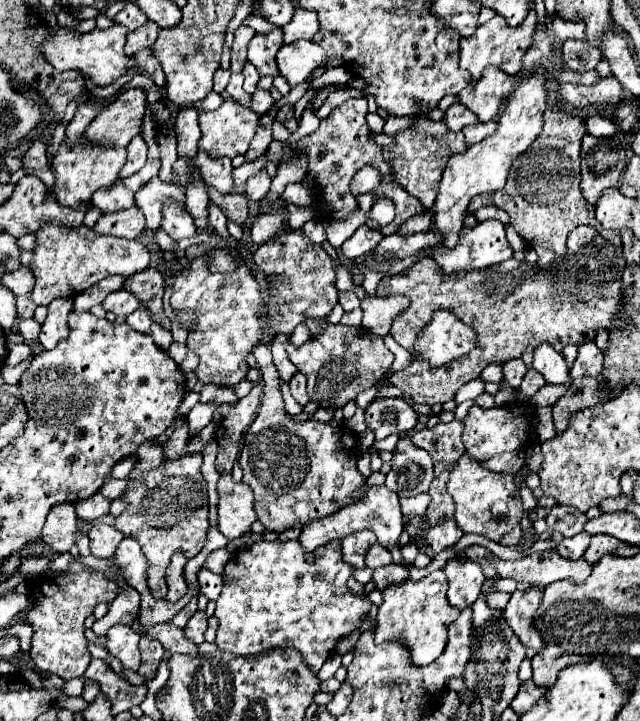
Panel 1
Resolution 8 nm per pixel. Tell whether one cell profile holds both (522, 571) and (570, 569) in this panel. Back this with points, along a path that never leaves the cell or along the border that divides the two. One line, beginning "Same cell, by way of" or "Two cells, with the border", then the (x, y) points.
Same cell, by way of (545, 574)

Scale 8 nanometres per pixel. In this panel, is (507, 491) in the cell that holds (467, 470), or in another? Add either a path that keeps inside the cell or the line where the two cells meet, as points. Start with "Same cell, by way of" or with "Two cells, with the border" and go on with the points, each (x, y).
Same cell, by way of (479, 489), (493, 492)

